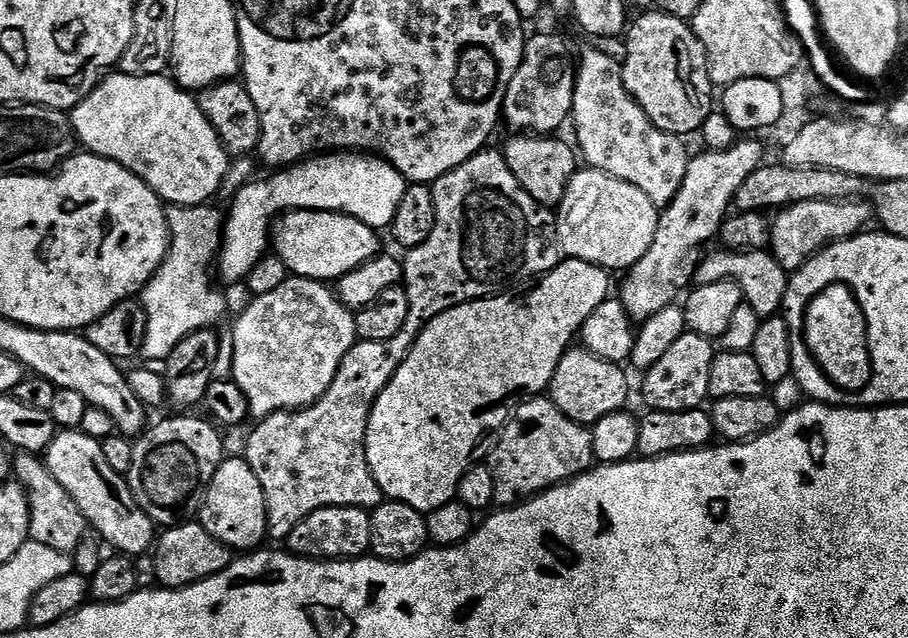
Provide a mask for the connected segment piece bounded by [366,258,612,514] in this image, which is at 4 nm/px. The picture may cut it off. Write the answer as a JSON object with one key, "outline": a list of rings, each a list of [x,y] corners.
{"outline":[[[564,258],[561,259],[558,267],[543,273],[539,277],[540,281],[525,296],[497,294],[483,300],[472,300],[468,304],[459,304],[446,310],[442,315],[435,316],[429,324],[424,325],[419,338],[414,341],[412,348],[408,351],[408,357],[404,359],[402,366],[398,366],[398,370],[390,378],[390,382],[373,402],[372,413],[368,419],[366,462],[370,466],[374,482],[378,482],[378,486],[388,500],[397,500],[414,510],[427,514],[438,510],[438,506],[446,506],[457,499],[458,482],[462,482],[462,474],[467,468],[472,467],[477,459],[476,451],[479,450],[484,436],[490,435],[489,437],[491,437],[493,433],[503,428],[511,420],[513,406],[549,391],[554,378],[554,370],[558,370],[558,362],[564,357],[565,352],[573,347],[574,341],[580,335],[580,327],[586,322],[586,318],[590,318],[590,314],[594,314],[594,310],[598,310],[598,306],[602,306],[604,300],[609,299],[611,292],[608,291],[612,288],[612,280],[608,276],[611,275],[605,269],[598,267],[597,264]]]}

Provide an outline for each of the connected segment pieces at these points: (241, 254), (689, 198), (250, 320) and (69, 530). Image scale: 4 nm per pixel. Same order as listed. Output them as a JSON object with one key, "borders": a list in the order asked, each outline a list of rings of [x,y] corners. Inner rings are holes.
{"borders":[[[[337,150],[305,159],[299,164],[271,173],[268,181],[263,178],[245,184],[237,196],[232,197],[227,209],[220,251],[218,253],[218,280],[221,285],[245,281],[252,267],[270,248],[270,229],[274,221],[286,212],[342,212],[358,218],[366,226],[377,230],[387,229],[398,202],[406,194],[409,181],[375,154],[357,154],[352,150]]],[[[740,138],[726,149],[701,150],[689,159],[686,178],[682,178],[678,194],[663,205],[650,250],[634,267],[627,269],[625,276],[628,277],[620,292],[618,288],[618,299],[624,303],[626,314],[633,322],[654,318],[658,310],[666,310],[677,303],[676,295],[688,280],[688,259],[703,244],[719,237],[720,227],[730,215],[738,186],[742,186],[742,182],[765,163],[764,148],[756,140],[759,139]]],[[[305,276],[284,280],[282,286],[278,286],[278,290],[270,290],[270,294],[262,294],[251,302],[253,304],[237,318],[236,325],[232,328],[232,372],[230,372],[231,379],[235,380],[242,394],[246,394],[249,413],[253,417],[263,418],[275,412],[291,412],[298,408],[308,408],[314,402],[318,402],[318,398],[322,398],[322,394],[326,394],[326,390],[330,388],[330,382],[334,382],[334,374],[338,372],[342,358],[346,358],[348,351],[358,342],[355,315],[340,301],[340,297],[325,281],[308,280]]],[[[24,454],[21,460],[14,464],[14,476],[26,489],[28,505],[30,506],[30,530],[31,539],[42,542],[42,546],[51,546],[54,550],[62,550],[72,554],[80,544],[83,544],[89,535],[88,519],[78,510],[78,502],[62,490],[58,478],[50,474],[47,463],[43,459],[32,454]]]]}

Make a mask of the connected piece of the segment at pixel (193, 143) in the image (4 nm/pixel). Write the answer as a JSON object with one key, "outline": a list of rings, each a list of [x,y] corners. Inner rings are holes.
{"outline":[[[105,75],[88,97],[71,109],[70,119],[81,149],[126,166],[159,194],[165,205],[207,205],[226,178],[230,157],[202,114],[199,99],[167,75]]]}

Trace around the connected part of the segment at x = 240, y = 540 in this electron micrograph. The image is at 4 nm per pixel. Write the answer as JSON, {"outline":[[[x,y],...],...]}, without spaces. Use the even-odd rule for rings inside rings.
{"outline":[[[226,458],[218,466],[214,478],[208,487],[208,493],[204,495],[204,504],[198,513],[198,523],[222,542],[240,554],[248,554],[259,549],[263,540],[268,536],[268,507],[266,506],[266,494],[262,490],[262,482],[258,482],[258,474],[250,470],[248,461],[243,458]]]}

